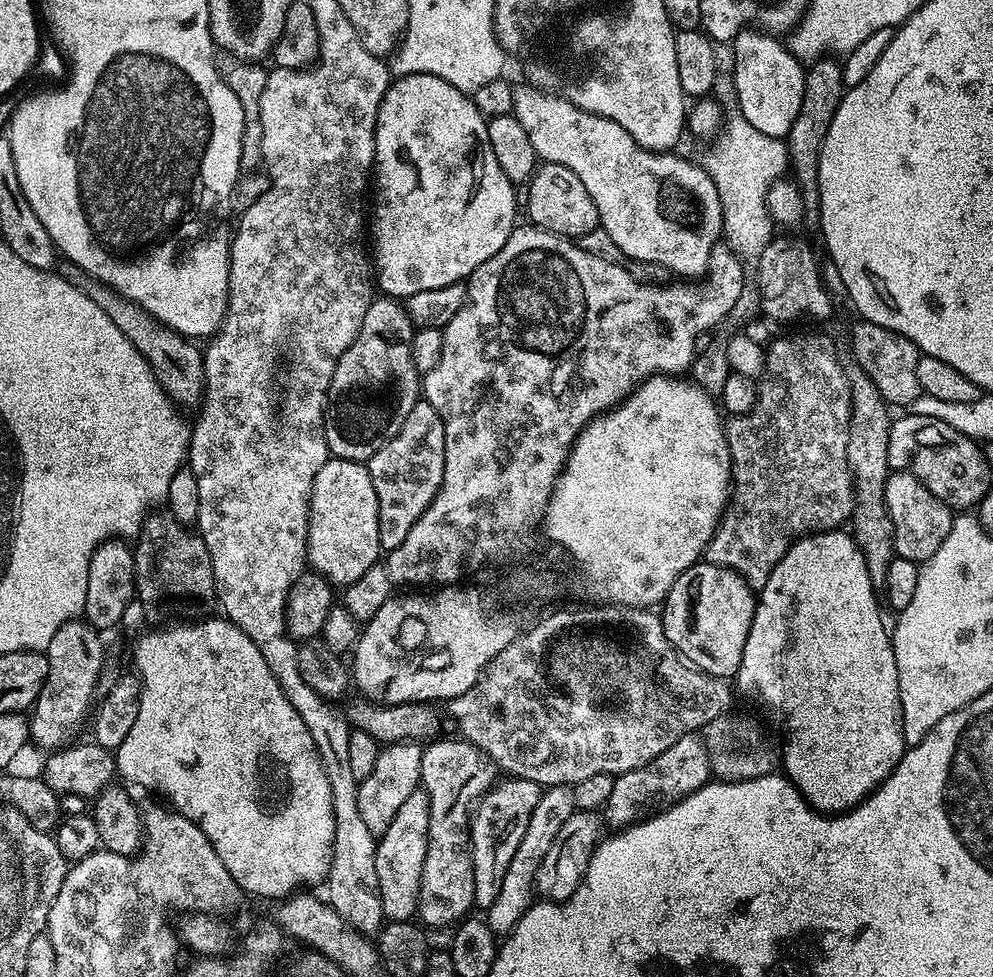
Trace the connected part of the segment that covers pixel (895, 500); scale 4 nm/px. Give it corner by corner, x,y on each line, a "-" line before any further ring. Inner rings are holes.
889,471
886,482
886,506
890,514
890,522
894,522
894,546
896,556
913,560
916,564
923,564
936,553
938,546
946,542
946,534
950,534
953,509
946,502
934,498
918,478
914,478
912,471

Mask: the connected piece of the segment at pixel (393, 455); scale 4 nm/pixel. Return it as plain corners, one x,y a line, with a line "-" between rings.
423,398
406,414
402,430
374,453
366,462
370,482
374,482
374,494
378,494
378,542
381,553
387,554
398,550
410,534
414,522
430,506
442,486
444,473
444,427
442,418
434,406

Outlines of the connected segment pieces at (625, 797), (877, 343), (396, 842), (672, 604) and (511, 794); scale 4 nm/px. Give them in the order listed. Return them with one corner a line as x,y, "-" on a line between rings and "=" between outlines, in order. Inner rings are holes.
696,734
683,736
678,738
678,742
674,742
674,746
670,746
670,750
662,750
658,758
646,762
646,766
622,772
613,779
610,798
606,798
602,809
603,819
607,823
609,820
613,829
621,829
639,821
647,812
655,814
671,804
677,804
691,792
696,792
702,785
709,783
711,776
708,748
703,739
=
863,318
857,321
852,328
852,356
856,359
855,367
861,368
870,378
885,404
911,406
922,394
918,382
918,362
922,355
920,349
902,334
886,330
886,326
878,326
=
423,790
406,798
394,822
386,826
376,842
376,865
378,866
378,892
382,902
385,921
412,920
416,916
416,903
422,882
422,862
426,862
430,800
=
697,562
691,564
670,586
667,596
662,601
662,619
664,633
680,655
694,668
701,668
711,676
735,677
742,662
742,650
746,650
746,638
750,634
752,619
756,613
757,597
753,589
736,572
717,564
=
504,778
504,781
493,783
492,787
480,797
470,816
470,847
472,850
472,869
474,870
474,905
477,909
487,910
498,898
498,890
502,890
502,878
506,878
506,866
510,866
510,858
514,858
514,850
518,850
518,842
526,835
526,826
530,826
530,814
534,814
534,806
538,806
541,785
529,780

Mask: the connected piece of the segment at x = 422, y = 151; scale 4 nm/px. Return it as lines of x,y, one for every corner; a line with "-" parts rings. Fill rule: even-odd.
410,74
393,79
389,83
382,106
378,106
378,122
376,123
376,159
374,161
374,192
376,188
376,205
370,208
370,256
374,261
374,280
385,297
407,298
418,294
418,290
434,290
442,286
450,286
459,280
467,281
482,262
494,258
502,246
506,246
506,238
510,238
512,229
517,227
516,192
517,185
512,183
506,174
502,174
502,166
498,166
498,158
494,158
494,150
490,150
488,141
488,125
485,116
472,105
465,93
458,92
450,82
432,74

